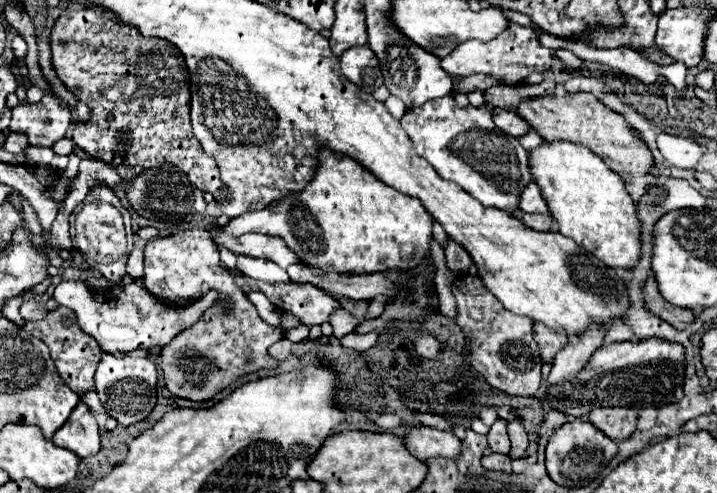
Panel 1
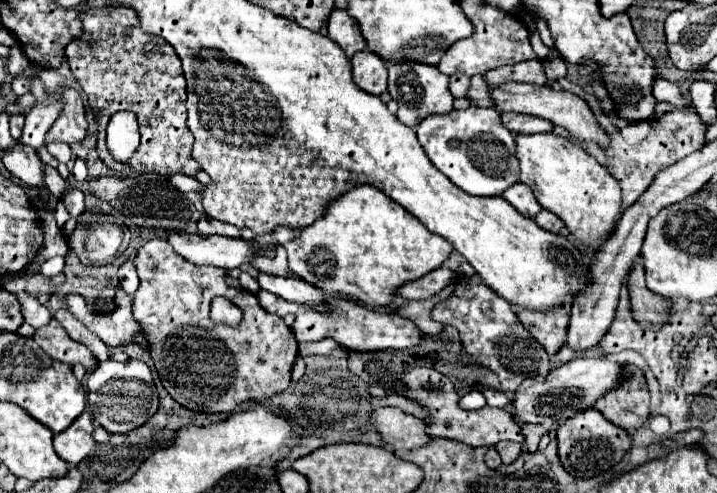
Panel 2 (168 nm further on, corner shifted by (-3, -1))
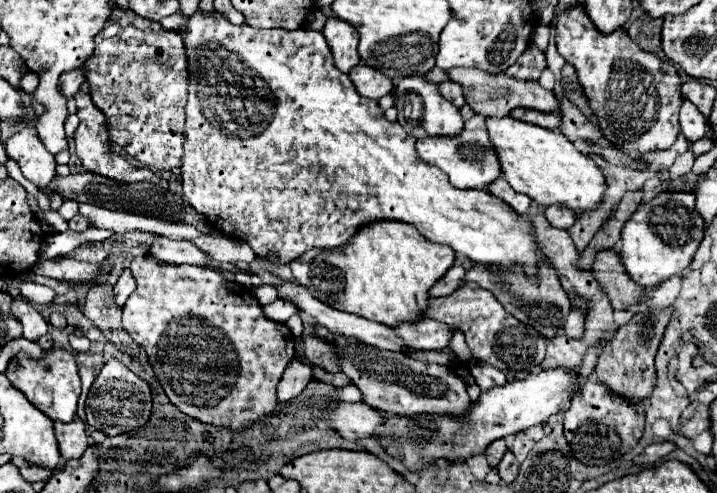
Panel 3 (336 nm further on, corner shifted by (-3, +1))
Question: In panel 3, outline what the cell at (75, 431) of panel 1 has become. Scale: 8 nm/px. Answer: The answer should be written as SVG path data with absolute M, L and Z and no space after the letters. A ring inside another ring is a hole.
M75 418L69 424L55 422L55 434L59 442L59 452L65 460L79 458L87 450L87 434L85 434L85 424Z

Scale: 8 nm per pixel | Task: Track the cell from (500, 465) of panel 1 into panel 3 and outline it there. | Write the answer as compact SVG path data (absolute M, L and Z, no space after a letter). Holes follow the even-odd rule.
M495 440L495 442L491 442L489 446L487 446L487 450L485 450L485 458L487 458L487 462L489 462L489 466L497 466L499 464L499 460L503 458L503 454L507 452L507 444L505 444L505 440Z

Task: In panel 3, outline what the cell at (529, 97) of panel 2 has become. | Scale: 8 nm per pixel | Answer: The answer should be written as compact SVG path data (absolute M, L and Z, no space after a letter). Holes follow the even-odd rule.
M449 68L447 70L449 80L463 86L465 102L473 108L475 114L481 116L509 116L513 108L533 108L541 112L555 112L557 110L557 98L551 90L545 90L539 86L539 82L523 82L515 80L507 74L491 74L483 72L479 68Z

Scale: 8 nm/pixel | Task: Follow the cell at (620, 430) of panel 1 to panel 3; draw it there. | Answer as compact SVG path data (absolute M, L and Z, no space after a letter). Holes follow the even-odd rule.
M645 308L645 312L637 312L627 324L617 328L615 336L611 336L611 340L607 340L607 344L603 346L603 350L599 354L599 362L595 366L597 380L607 384L613 392L617 392L633 402L645 400L655 388L653 360L655 360L657 348L661 344L661 338L665 334L669 320L671 320L671 308L665 308L665 310Z

